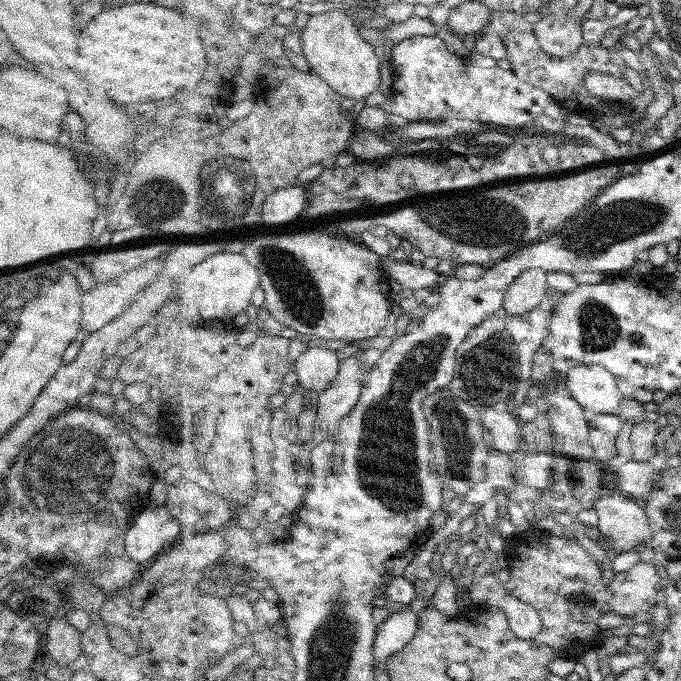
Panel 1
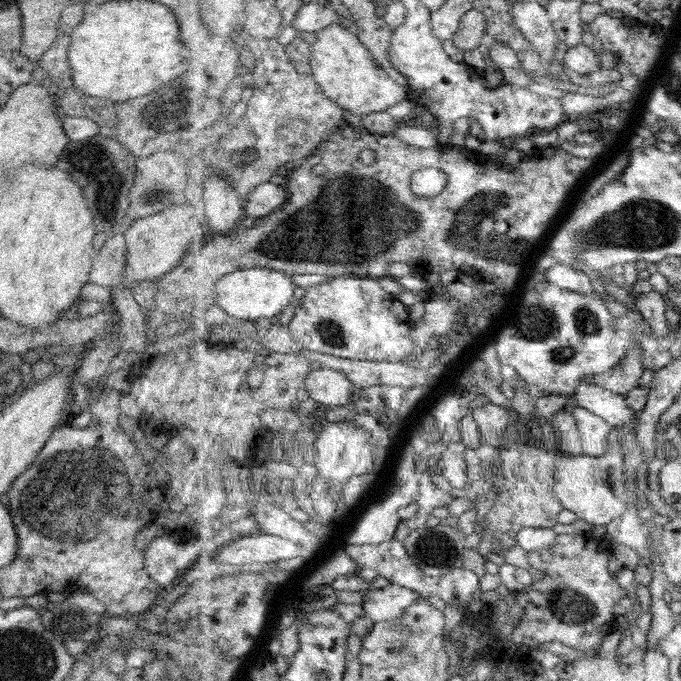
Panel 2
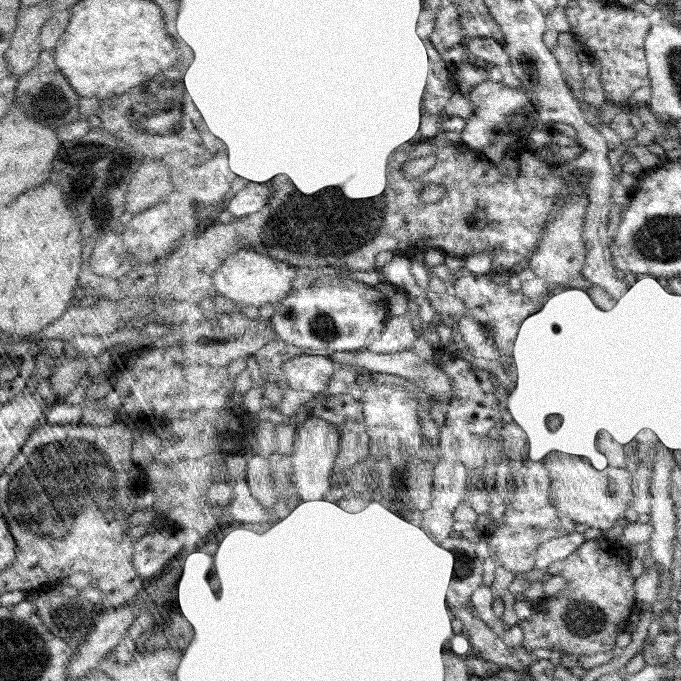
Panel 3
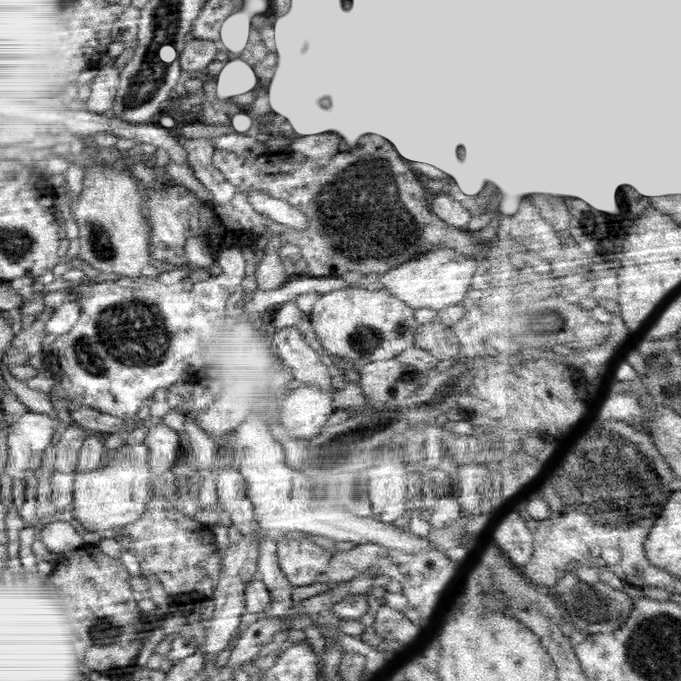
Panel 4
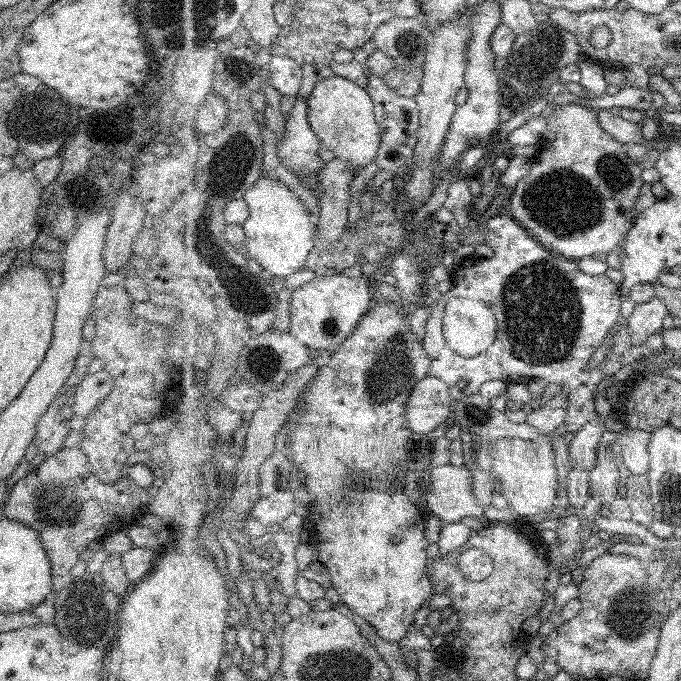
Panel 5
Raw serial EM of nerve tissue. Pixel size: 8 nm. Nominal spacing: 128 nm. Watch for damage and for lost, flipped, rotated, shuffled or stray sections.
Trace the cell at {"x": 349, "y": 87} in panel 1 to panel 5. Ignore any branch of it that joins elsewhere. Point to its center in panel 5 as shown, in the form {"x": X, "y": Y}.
{"x": 342, "y": 114}

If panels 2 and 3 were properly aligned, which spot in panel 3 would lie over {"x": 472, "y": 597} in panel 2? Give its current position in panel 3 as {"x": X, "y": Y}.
{"x": 489, "y": 608}

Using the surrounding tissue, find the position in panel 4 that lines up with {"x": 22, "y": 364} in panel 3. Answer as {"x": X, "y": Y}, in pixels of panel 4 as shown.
{"x": 642, "y": 351}

